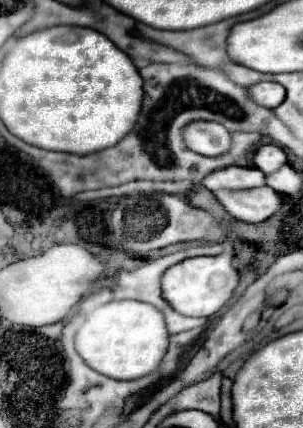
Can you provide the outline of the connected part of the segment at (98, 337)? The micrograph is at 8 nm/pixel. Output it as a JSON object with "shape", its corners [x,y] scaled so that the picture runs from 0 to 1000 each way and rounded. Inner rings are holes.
{"shape":[[[370,703],[370,708],[350,708],[343,717],[330,717],[323,727],[284,736],[284,750],[271,755],[271,764],[251,778],[251,820],[310,867],[323,867],[350,881],[370,881],[370,886],[429,890],[429,886],[482,881],[528,857],[528,848],[554,820],[554,787],[561,783],[554,783],[554,769],[541,764],[541,736],[528,736],[528,727],[515,727],[515,717],[469,708],[469,703]]]}

